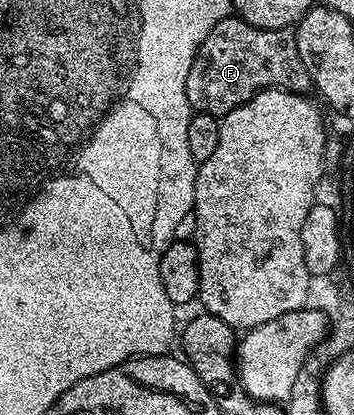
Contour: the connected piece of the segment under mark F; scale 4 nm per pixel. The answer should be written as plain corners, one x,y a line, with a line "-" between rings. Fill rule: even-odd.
229,17
218,21
214,29
208,31
206,41
196,54
196,60
190,65
190,77
186,77
186,97
193,112
222,117
230,109
238,109
250,97
267,87
280,87
283,91
308,93
313,90
310,73
302,65
302,57
296,48
296,32
292,29
258,29
238,17

